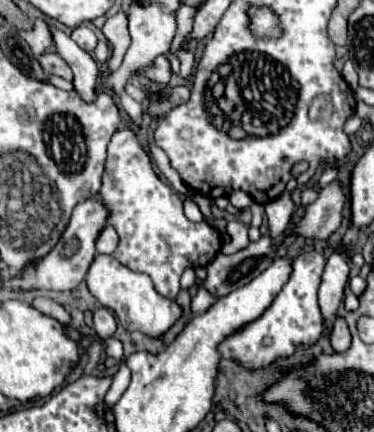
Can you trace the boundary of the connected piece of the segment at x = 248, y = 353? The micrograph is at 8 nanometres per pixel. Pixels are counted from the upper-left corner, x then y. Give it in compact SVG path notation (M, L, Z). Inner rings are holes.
M306 250L292 260L292 272L284 288L272 300L258 320L242 326L238 332L230 334L218 346L224 358L238 360L246 368L262 368L274 362L278 356L290 356L298 344L312 344L322 334L322 312L318 306L318 286L324 270L326 258L316 250Z

